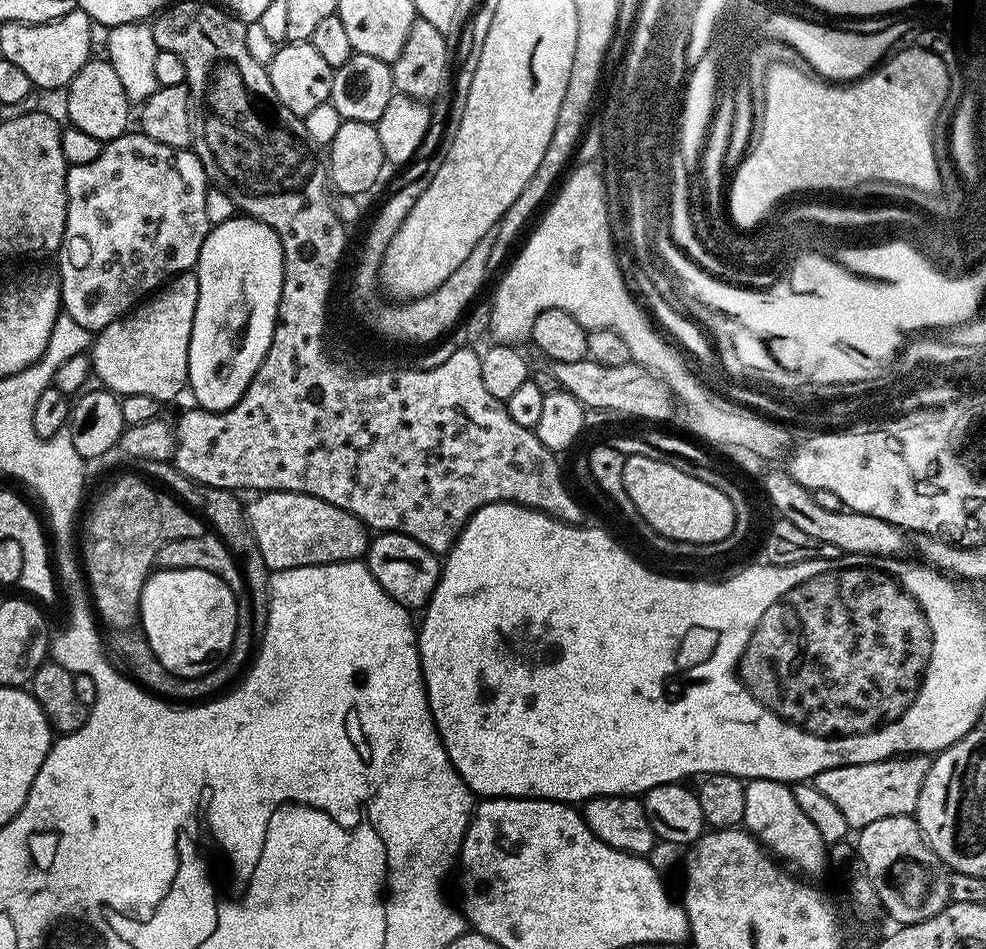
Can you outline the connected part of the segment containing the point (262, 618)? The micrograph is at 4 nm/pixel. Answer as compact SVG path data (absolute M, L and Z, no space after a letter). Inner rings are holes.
M149 460L146 468L147 475L157 485L163 486L171 495L179 498L189 508L195 510L209 525L214 527L215 535L222 538L222 542L232 551L232 557L236 560L236 566L244 576L248 592L252 596L252 622L257 629L263 630L268 624L268 581L270 573L262 558L262 550L258 550L258 542L248 525L245 505L235 491L230 488L218 486L206 486L202 482L192 480L186 474L176 469L175 463L167 460Z

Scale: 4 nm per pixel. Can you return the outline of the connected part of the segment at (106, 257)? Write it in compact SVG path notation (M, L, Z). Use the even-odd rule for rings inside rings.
M125 134L116 140L107 141L102 154L98 154L98 158L94 158L94 162L71 165L66 178L66 194L68 195L66 230L64 231L64 243L58 252L58 257L60 256L60 276L58 275L60 303L67 316L74 318L74 322L78 322L78 326L82 326L93 334L110 326L110 322L127 316L141 301L163 288L172 277L178 276L182 272L193 271L198 262L198 254L202 250L202 242L208 236L210 225L206 218L206 194L210 181L204 172L202 162L196 157L196 153L188 148L162 146L162 142L154 142L154 138L146 135L141 135L139 139L135 140L132 134Z

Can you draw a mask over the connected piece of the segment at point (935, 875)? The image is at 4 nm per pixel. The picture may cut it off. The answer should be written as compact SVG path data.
M891 816L890 818L878 818L878 822L870 822L870 826L859 829L858 851L862 862L868 871L868 877L876 888L880 899L881 909L892 920L897 920L897 925L917 924L926 922L926 918L934 918L947 906L951 899L951 890L948 884L950 869L938 858L938 854L928 845L924 839L924 832L912 816Z

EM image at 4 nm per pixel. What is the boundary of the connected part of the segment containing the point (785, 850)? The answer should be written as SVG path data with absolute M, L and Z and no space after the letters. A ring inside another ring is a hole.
M750 780L745 783L746 814L743 827L751 832L773 856L787 862L793 869L820 872L826 868L826 845L818 826L798 810L791 787L783 780Z

